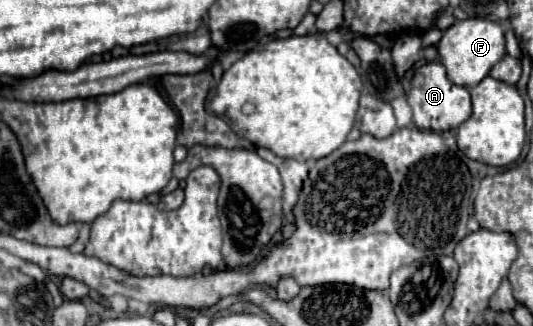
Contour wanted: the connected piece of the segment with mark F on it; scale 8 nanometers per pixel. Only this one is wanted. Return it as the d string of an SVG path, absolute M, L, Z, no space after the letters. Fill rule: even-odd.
M465 19L451 25L441 41L437 43L439 59L447 69L449 81L461 87L475 87L483 77L487 77L489 69L503 59L505 55L505 37L499 27L499 23L487 21L487 19Z

